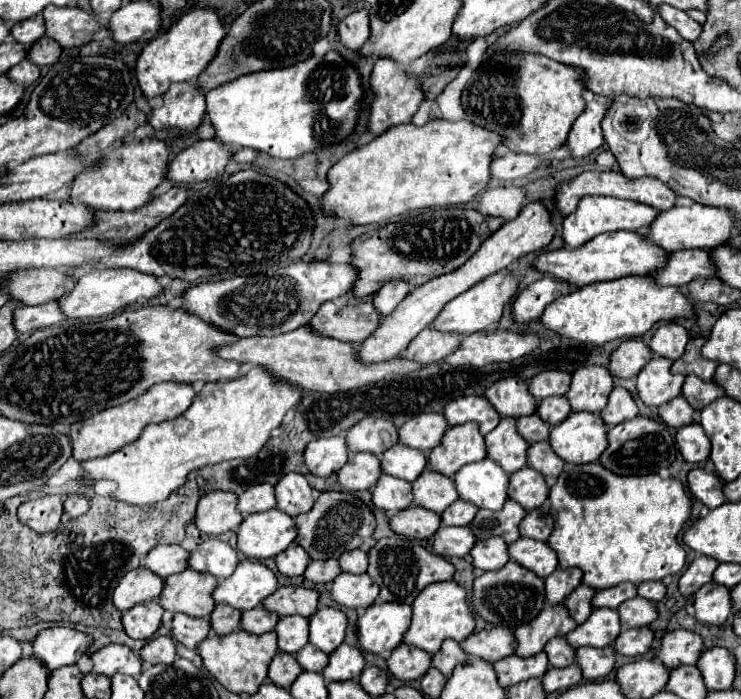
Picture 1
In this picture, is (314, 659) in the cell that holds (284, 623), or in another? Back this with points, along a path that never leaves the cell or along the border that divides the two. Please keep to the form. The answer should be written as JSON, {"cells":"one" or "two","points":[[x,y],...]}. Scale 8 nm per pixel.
{"cells":"two","points":[[295,656],[295,653],[297,653],[299,649],[302,649],[303,647],[305,647],[305,645],[308,644]]}

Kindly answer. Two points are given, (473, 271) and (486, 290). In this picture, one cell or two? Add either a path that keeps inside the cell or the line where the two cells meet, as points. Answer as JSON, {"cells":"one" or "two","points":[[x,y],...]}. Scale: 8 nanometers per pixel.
{"cells":"two","points":[[432,326],[433,321],[451,299],[473,288],[477,283],[481,282],[481,279],[486,279],[489,275],[497,273],[497,271],[511,268]]}

